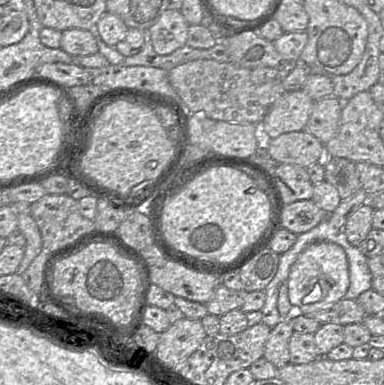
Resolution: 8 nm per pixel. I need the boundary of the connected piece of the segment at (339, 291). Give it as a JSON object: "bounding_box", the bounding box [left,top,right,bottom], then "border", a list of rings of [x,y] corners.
{"bounding_box":[287,241,349,313],"border":[[[329,241],[308,245],[292,264],[287,286],[289,301],[297,313],[313,313],[343,299],[349,287],[349,267],[344,249]]]}

